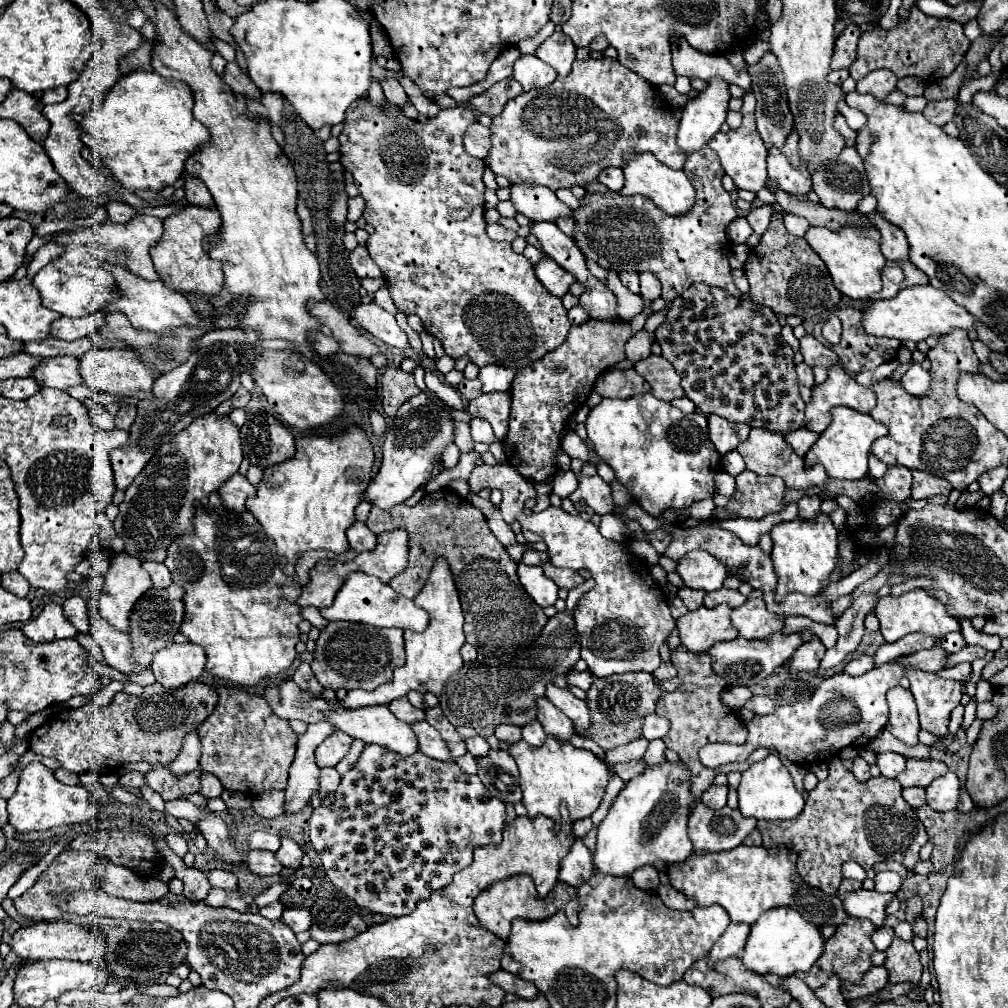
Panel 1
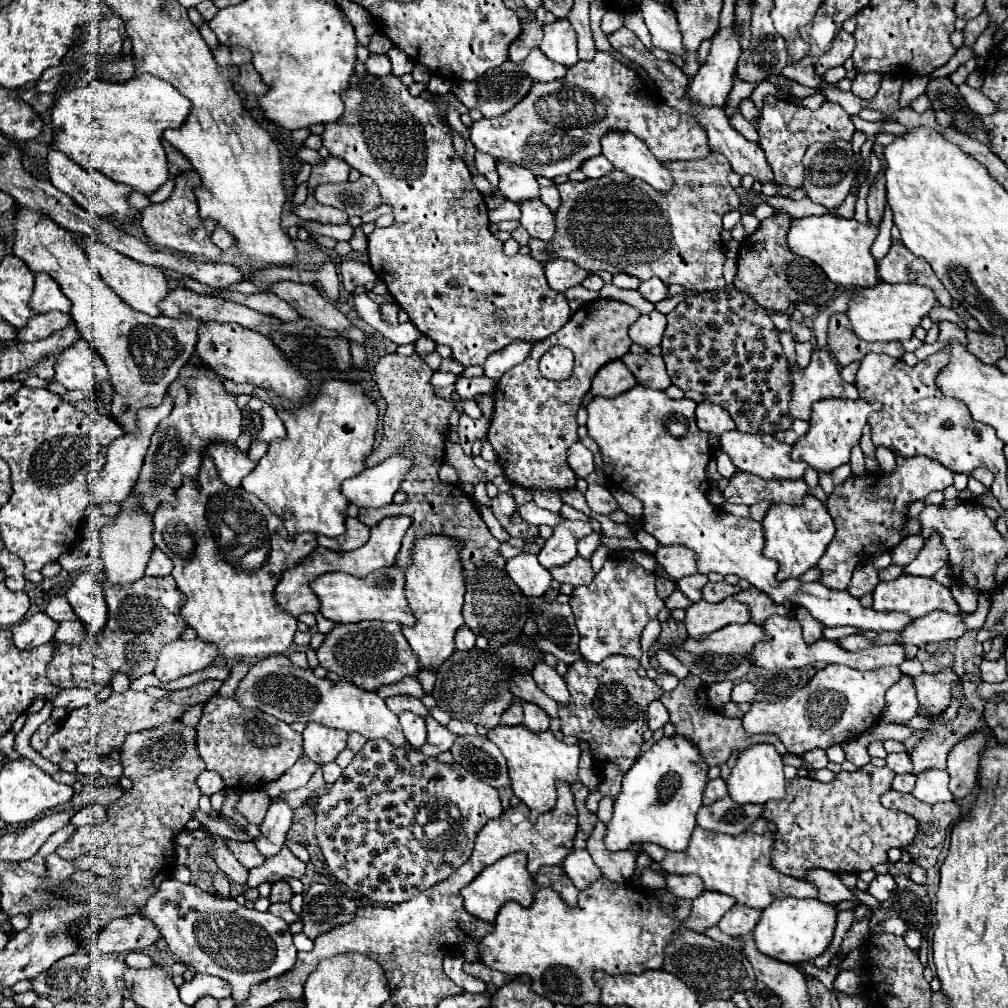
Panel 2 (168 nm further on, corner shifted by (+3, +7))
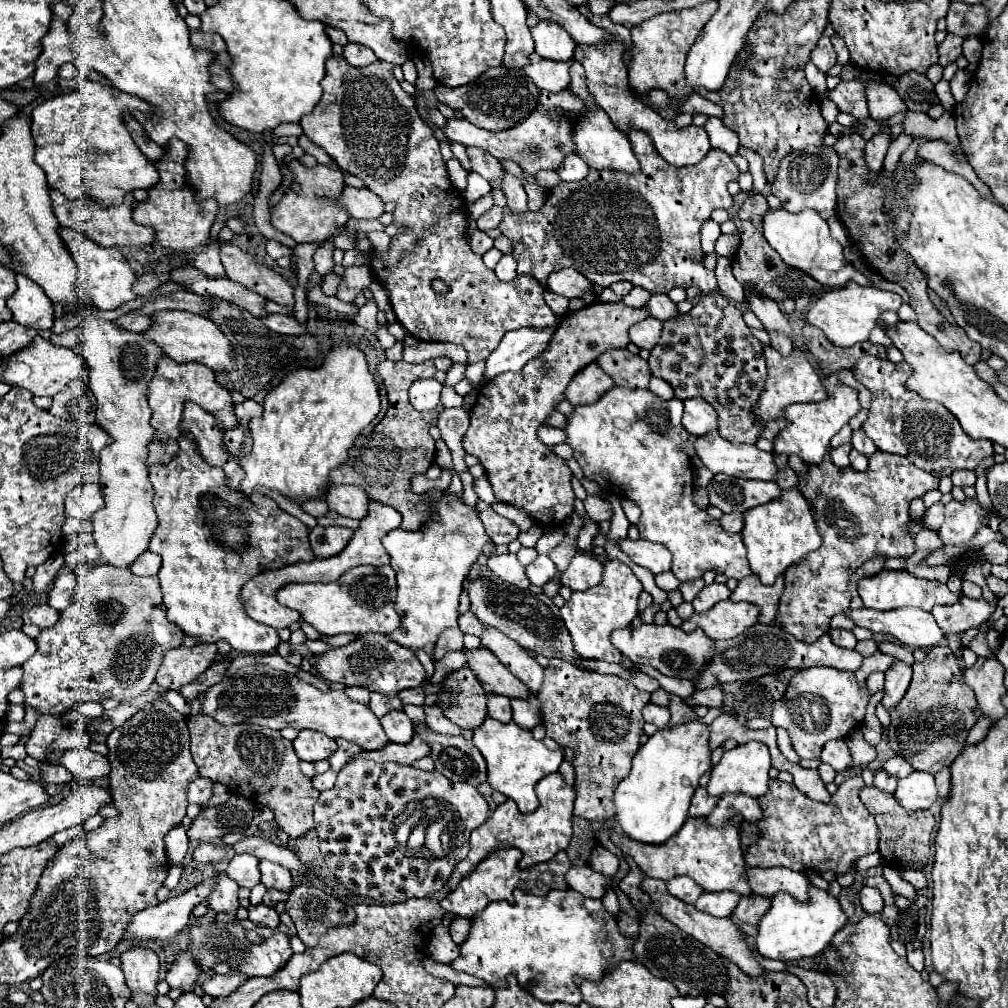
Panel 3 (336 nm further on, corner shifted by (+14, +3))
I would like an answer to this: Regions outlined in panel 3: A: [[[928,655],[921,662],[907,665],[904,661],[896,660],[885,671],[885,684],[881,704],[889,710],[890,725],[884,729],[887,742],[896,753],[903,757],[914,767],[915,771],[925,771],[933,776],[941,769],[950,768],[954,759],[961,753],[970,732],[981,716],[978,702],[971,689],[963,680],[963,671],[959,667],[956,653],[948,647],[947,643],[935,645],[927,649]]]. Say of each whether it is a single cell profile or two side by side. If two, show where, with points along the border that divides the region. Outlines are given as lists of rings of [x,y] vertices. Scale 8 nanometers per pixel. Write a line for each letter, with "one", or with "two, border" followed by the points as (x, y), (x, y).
A: two, border (913, 666), (912, 676), (904, 695), (889, 710)

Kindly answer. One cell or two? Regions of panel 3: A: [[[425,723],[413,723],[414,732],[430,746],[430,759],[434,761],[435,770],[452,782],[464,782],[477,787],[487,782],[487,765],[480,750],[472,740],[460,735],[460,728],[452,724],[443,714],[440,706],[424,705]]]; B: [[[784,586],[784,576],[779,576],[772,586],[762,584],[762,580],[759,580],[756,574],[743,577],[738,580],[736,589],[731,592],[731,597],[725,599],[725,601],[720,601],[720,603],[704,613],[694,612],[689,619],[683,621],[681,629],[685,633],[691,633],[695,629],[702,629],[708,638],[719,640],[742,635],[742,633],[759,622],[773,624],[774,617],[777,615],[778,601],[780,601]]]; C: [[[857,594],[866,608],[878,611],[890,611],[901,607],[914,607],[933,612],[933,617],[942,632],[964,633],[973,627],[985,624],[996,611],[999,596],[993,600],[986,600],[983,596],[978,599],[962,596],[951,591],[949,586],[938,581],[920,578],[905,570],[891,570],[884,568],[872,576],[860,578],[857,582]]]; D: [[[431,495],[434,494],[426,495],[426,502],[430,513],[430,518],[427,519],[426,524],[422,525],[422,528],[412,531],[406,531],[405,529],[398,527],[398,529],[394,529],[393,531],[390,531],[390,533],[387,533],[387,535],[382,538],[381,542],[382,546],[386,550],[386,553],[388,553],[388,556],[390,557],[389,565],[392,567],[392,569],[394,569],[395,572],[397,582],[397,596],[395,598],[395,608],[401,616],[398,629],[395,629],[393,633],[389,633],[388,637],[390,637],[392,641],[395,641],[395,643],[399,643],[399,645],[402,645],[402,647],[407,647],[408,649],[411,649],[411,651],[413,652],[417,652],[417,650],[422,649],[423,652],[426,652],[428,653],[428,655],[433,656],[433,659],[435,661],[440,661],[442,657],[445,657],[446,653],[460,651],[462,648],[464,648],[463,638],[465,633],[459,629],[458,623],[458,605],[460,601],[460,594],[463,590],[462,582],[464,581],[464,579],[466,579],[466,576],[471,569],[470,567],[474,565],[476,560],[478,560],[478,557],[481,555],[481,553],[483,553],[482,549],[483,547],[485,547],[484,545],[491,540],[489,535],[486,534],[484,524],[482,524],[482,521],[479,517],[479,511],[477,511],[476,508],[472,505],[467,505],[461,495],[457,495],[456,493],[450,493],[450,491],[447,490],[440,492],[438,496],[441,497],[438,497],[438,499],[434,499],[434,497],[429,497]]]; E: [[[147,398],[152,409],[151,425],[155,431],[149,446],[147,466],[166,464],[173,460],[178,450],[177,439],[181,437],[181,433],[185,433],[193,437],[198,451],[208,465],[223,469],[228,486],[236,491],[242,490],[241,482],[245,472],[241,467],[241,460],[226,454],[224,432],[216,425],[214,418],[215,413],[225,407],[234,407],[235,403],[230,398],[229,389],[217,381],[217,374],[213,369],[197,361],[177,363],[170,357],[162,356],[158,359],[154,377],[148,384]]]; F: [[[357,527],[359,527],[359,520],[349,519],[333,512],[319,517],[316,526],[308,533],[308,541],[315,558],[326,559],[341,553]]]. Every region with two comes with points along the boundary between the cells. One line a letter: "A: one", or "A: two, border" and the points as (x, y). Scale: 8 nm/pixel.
A: two, border (425, 724), (436, 732), (459, 735)
B: two, border (728, 598), (753, 603), (760, 610), (758, 614), (759, 621)
C: two, border (961, 595), (952, 604), (935, 605), (931, 611)
D: two, border (458, 627), (447, 628), (435, 640), (433, 655)
E: two, border (213, 414), (197, 404), (188, 402), (184, 406), (180, 417), (179, 427), (181, 432)
F: two, border (317, 524), (321, 526), (347, 526), (353, 530)

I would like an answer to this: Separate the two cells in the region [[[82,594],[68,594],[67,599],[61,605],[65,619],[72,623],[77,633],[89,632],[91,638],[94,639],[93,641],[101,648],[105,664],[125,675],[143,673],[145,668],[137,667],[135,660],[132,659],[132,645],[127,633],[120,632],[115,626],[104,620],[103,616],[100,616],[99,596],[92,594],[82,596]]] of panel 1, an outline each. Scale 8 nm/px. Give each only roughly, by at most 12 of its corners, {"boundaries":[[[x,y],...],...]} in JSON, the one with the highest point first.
{"boundaries":[[[68,594],[61,605],[77,633],[89,632],[86,594]],[[88,594],[89,634],[105,664],[139,674],[127,633],[100,616],[99,596]]]}

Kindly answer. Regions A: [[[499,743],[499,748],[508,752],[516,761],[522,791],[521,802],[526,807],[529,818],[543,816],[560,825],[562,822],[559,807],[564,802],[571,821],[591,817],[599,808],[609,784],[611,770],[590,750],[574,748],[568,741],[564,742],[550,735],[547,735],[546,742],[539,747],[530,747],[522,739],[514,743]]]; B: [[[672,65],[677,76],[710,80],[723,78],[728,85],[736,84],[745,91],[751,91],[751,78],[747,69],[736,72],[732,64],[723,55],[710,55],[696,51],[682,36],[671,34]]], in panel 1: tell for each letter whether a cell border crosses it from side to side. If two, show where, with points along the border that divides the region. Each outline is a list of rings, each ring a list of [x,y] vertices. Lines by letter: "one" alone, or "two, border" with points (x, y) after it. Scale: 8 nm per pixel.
A: one
B: one

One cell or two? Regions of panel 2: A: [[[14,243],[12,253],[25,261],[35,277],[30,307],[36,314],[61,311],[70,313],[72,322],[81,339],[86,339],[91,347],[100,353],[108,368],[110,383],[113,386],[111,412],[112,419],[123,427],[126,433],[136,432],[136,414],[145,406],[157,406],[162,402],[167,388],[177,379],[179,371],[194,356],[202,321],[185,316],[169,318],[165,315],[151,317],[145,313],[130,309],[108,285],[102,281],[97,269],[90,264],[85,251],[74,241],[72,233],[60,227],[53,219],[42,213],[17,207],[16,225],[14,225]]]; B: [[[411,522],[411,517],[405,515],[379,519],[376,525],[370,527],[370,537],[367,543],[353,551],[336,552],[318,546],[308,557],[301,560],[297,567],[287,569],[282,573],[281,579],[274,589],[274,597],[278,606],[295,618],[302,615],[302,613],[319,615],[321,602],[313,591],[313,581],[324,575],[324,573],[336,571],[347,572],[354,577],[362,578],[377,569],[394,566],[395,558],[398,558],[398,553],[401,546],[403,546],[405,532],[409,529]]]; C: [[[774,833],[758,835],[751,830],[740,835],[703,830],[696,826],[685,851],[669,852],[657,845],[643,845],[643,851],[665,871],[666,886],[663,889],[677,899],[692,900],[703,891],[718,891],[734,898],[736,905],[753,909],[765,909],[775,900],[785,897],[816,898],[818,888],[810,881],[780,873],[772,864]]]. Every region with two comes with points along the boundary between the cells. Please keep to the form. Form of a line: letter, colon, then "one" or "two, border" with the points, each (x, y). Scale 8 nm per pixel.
A: two, border (33, 273), (44, 271), (60, 286), (62, 292), (70, 300), (70, 312)
B: one
C: two, border (665, 874), (683, 875), (695, 873), (701, 879), (705, 890)

